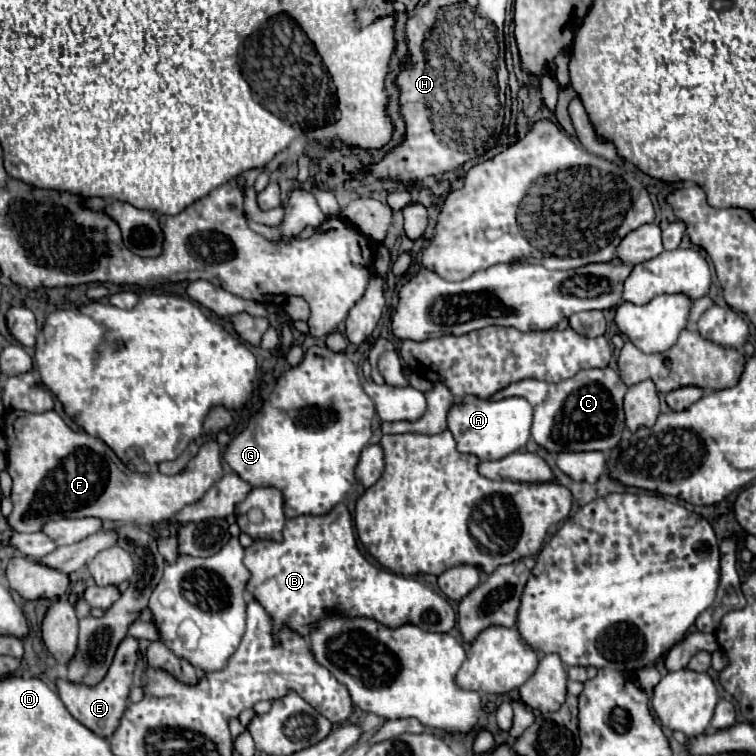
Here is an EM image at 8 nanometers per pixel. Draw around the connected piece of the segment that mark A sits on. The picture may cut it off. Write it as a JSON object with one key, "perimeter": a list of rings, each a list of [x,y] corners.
{"perimeter":[[[466,395],[458,405],[448,411],[448,429],[452,431],[458,451],[472,453],[480,461],[496,461],[514,451],[524,449],[530,439],[532,427],[532,407],[522,397],[506,397],[500,401],[480,399],[474,395]]]}

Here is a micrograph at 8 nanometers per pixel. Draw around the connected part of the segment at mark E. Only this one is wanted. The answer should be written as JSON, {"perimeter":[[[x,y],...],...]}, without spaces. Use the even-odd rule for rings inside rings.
{"perimeter":[[[126,637],[118,647],[116,657],[114,657],[106,677],[98,685],[90,687],[90,685],[84,685],[84,683],[72,683],[68,679],[56,679],[58,695],[60,695],[62,703],[66,705],[66,709],[70,711],[70,715],[76,717],[88,729],[92,729],[94,733],[98,733],[102,737],[110,737],[114,733],[114,729],[118,727],[120,717],[126,709],[136,661],[138,661],[138,639],[136,637]]]}

